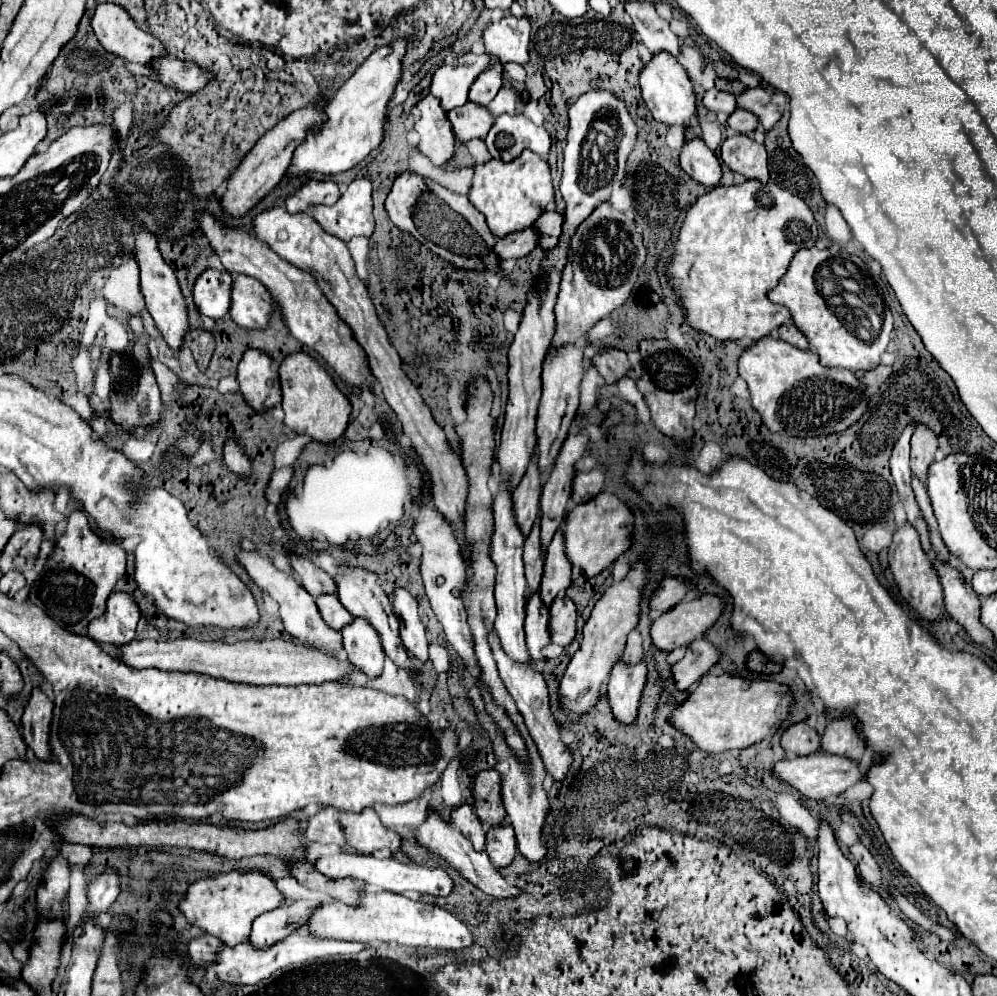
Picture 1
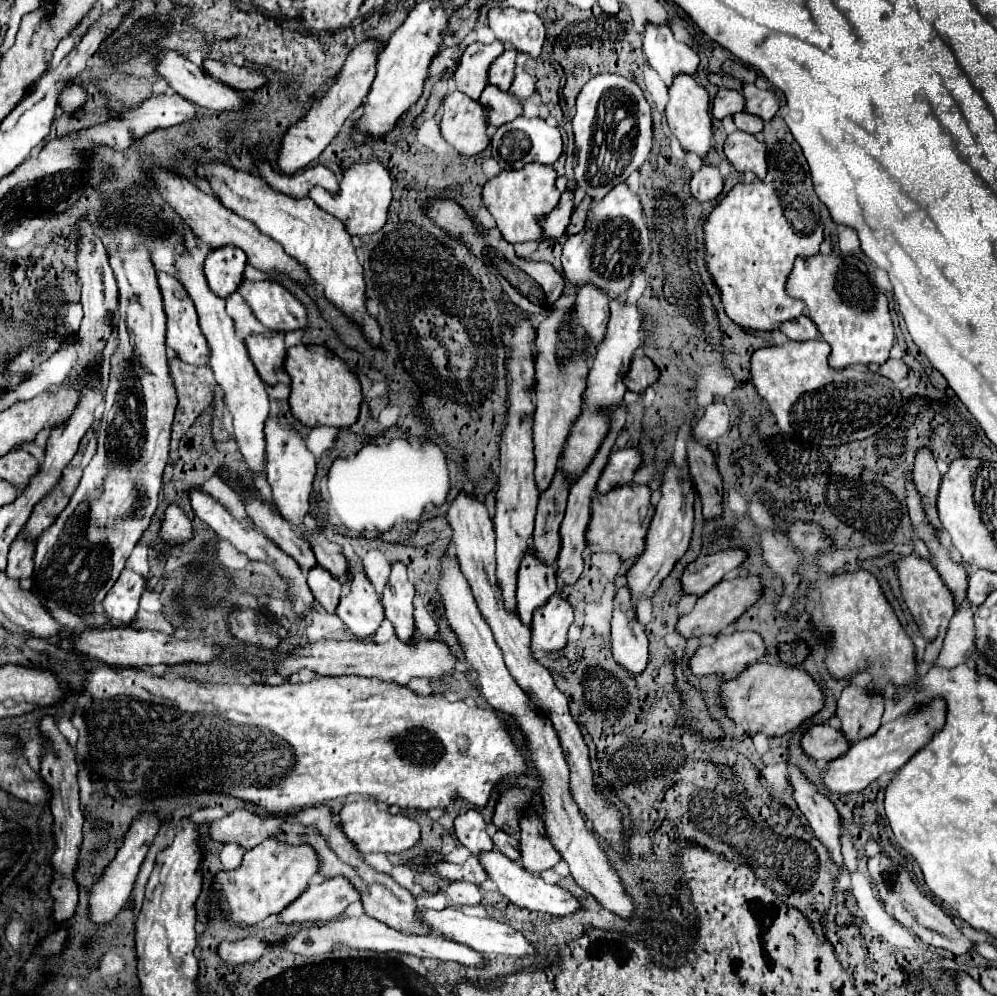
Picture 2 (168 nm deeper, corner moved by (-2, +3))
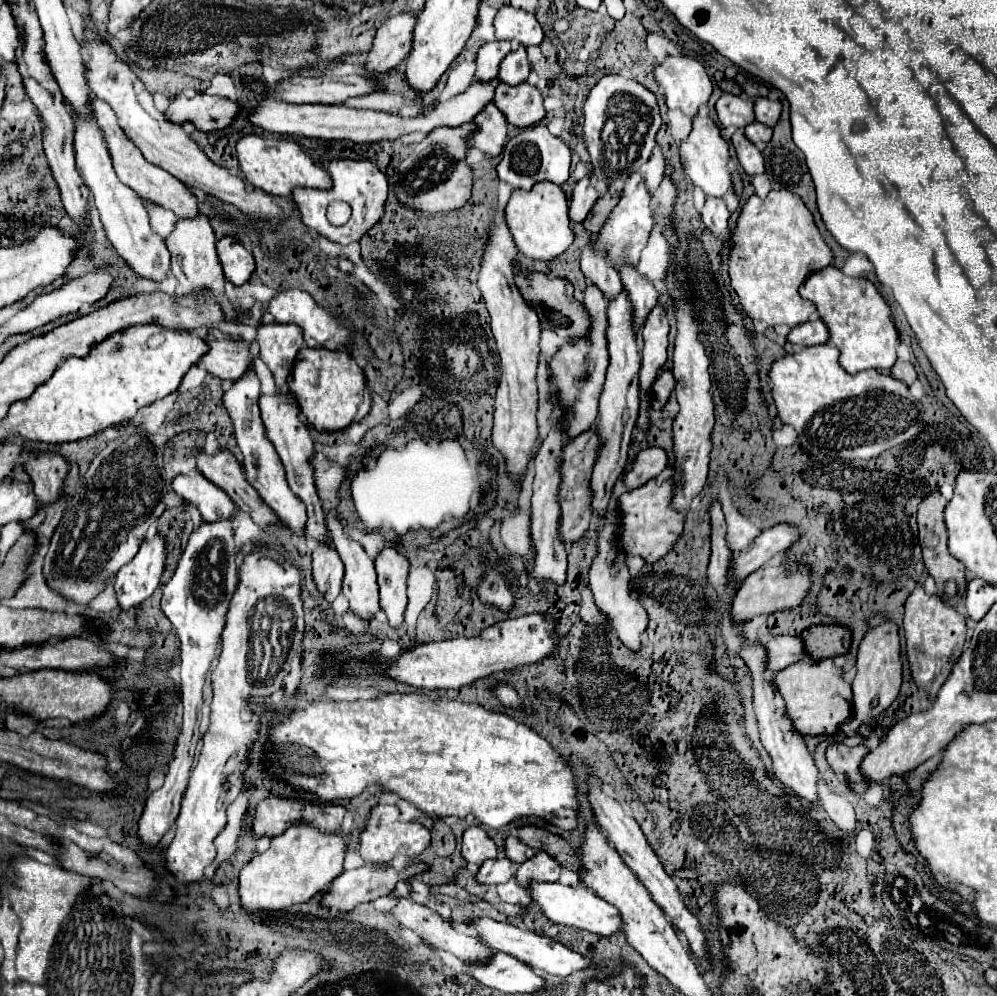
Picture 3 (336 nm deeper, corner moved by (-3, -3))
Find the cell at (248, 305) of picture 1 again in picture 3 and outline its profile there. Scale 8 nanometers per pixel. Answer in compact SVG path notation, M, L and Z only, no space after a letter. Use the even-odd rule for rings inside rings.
M288 289L280 291L274 299L268 301L266 311L276 319L276 323L296 323L304 329L304 341L308 347L316 349L346 349L346 345L352 343L352 331L338 321L336 315L332 315L328 309L320 307L306 291Z

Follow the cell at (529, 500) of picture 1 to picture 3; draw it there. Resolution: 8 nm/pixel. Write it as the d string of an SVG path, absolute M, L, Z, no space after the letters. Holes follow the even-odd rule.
M588 285L584 291L584 307L592 315L592 331L586 339L576 339L576 345L564 345L554 355L550 367L552 367L552 383L556 385L560 397L562 397L562 411L566 411L566 433L568 437L574 437L596 421L598 417L598 397L602 393L606 367L608 367L608 349L606 349L606 307L608 301L602 297L602 291L596 285Z

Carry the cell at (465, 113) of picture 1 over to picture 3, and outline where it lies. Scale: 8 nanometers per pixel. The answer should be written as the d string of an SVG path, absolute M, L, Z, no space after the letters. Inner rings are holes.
M526 81L522 85L498 85L494 103L502 113L506 115L510 125L516 127L532 127L540 119L546 117L544 109L544 95L538 87L528 85Z

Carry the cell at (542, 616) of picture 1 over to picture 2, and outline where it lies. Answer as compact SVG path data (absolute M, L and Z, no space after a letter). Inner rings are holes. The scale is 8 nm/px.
M529 549L521 561L517 577L517 613L521 615L521 623L531 627L533 611L543 607L543 603L547 603L547 599L555 593L555 569L535 559Z

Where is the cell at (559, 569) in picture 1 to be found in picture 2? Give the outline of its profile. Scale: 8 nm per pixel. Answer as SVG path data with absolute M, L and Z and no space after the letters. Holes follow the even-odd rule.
M617 407L613 409L611 413L611 429L607 433L607 437L603 439L593 463L589 465L589 469L573 483L573 487L569 489L569 499L567 499L567 511L565 511L565 517L563 517L563 523L561 523L561 551L559 551L559 559L557 559L557 579L561 585L573 585L581 571L583 571L583 559L581 559L581 553L585 549L585 529L587 529L587 523L589 523L589 511L591 511L591 495L595 493L595 483L601 475L601 469L605 467L607 463L607 457L611 453L611 447L615 445L615 439L619 437L621 429L625 427L625 407Z

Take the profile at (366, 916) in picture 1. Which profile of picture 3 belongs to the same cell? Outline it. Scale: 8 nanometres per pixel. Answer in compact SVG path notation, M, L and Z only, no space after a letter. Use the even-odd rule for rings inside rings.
M478 919L472 925L478 931L478 935L484 939L484 943L490 945L494 951L502 951L502 953L514 955L520 961L526 961L528 965L532 965L532 969L536 969L536 971L546 971L546 973L552 973L552 975L568 977L574 971L586 971L586 969L594 967L592 959L572 951L570 947L566 947L566 945L562 945L562 943L550 939L550 937L538 935L534 931L520 929L520 927L510 925L510 923L498 923L494 919Z

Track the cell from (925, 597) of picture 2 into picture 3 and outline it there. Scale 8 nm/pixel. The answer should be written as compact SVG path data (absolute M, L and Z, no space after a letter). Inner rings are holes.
M916 585L916 589L906 601L904 631L906 631L906 653L914 683L922 687L930 699L934 699L938 695L938 689L948 679L954 663L962 655L966 643L964 619L962 615L958 615L956 609L950 609L940 595L926 595L924 587Z

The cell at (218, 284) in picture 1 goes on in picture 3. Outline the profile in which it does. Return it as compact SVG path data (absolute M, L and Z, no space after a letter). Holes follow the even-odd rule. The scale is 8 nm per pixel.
M222 237L216 243L216 249L222 261L224 277L230 279L234 285L246 283L254 271L254 255L242 245L242 241L234 237Z

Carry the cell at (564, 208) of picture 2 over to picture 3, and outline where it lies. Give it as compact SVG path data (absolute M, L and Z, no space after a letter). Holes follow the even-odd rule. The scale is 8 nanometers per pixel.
M590 177L580 179L574 187L572 201L570 201L570 219L572 219L572 223L584 221L586 215L590 213L590 209L594 207L594 201L598 201L598 191L594 189L592 179Z

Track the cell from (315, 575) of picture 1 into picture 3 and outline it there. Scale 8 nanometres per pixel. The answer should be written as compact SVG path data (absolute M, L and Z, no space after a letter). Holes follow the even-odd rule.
M220 449L216 455L208 455L204 451L196 453L196 467L208 481L224 489L256 525L266 527L268 523L278 523L274 511L270 511L270 507L258 497L256 489L250 487L240 463L228 449Z

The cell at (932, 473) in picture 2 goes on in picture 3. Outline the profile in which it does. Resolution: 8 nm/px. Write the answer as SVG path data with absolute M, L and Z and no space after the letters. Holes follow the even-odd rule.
M934 491L930 493L920 509L918 509L918 527L920 527L920 547L922 547L922 553L924 553L924 563L926 563L926 569L928 573L932 575L932 579L938 583L939 591L943 591L944 583L946 581L953 580L958 584L958 589L960 593L948 601L948 604L954 608L958 605L958 597L963 596L966 590L966 579L965 579L965 567L956 561L950 551L948 551L948 535L946 535L946 525L944 525L944 507L946 507L946 499Z

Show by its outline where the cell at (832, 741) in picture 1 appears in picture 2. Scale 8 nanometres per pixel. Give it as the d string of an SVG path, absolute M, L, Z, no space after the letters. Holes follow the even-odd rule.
M845 687L839 701L835 717L841 723L841 733L851 743L857 743L869 735L873 735L881 727L883 715L883 699L869 697L865 687Z

